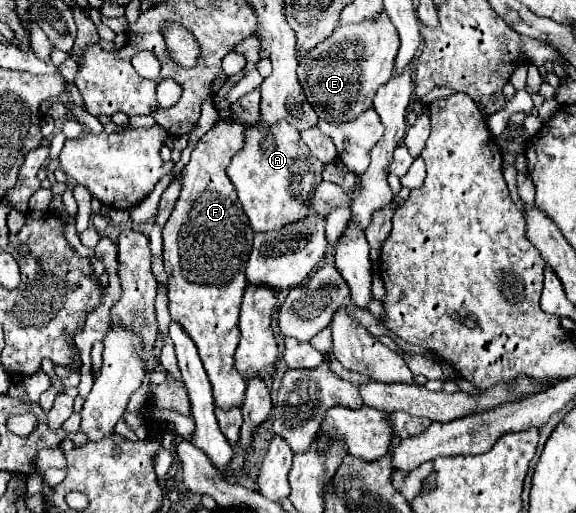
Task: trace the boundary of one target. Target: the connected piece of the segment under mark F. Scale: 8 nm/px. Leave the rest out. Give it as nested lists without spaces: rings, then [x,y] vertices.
[[[223,120],[215,124],[197,144],[189,164],[179,172],[181,194],[163,226],[163,258],[169,274],[169,312],[177,318],[195,342],[205,372],[213,386],[215,406],[221,410],[239,408],[245,400],[245,380],[233,368],[233,354],[239,344],[239,306],[247,286],[245,266],[253,246],[253,232],[227,178],[231,158],[243,148],[245,124]]]

